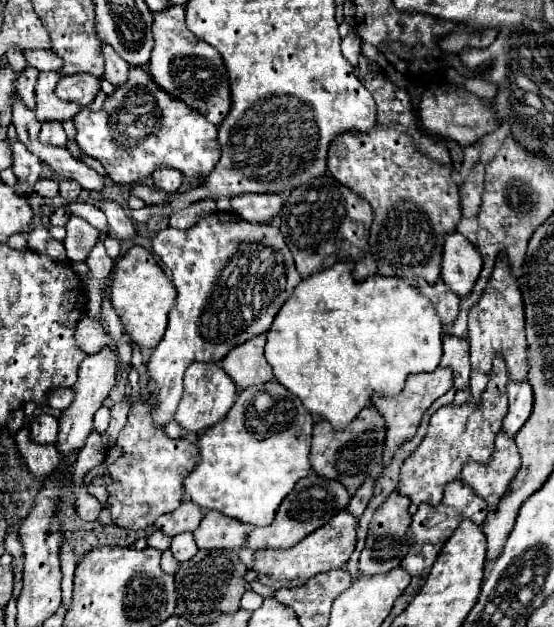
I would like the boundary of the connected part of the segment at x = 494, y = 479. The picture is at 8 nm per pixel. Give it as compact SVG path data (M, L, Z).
M504 430L496 436L496 448L492 458L486 464L478 462L466 462L462 468L462 480L470 484L480 498L488 502L490 508L496 508L504 492L508 490L508 484L512 482L512 476L516 476L520 468L520 452L512 436L508 436Z

